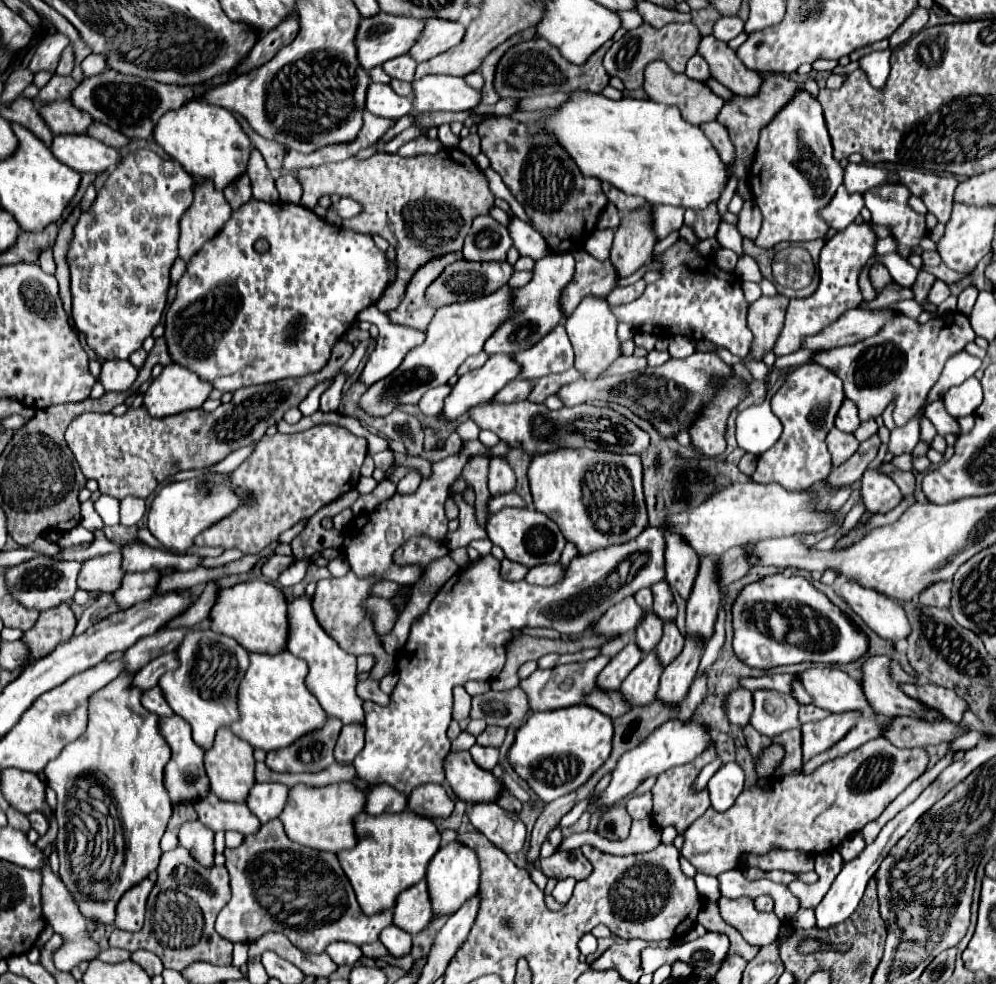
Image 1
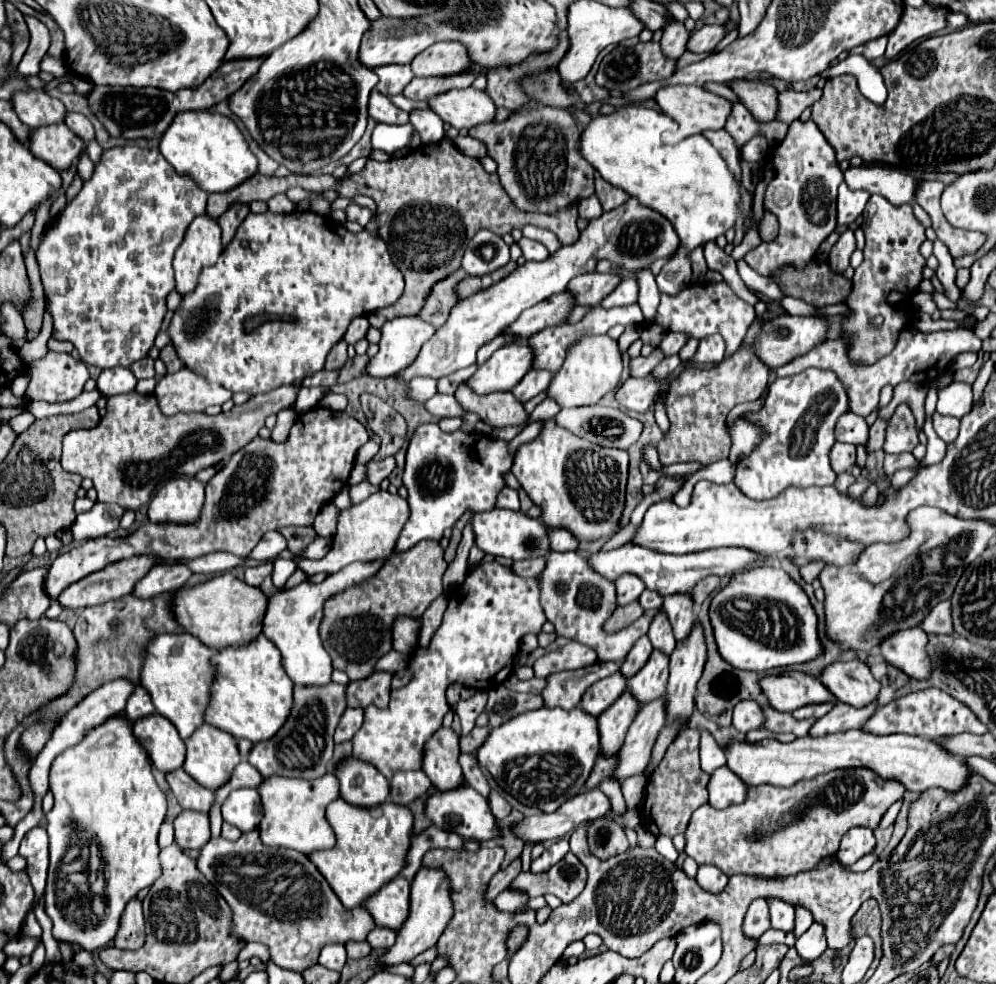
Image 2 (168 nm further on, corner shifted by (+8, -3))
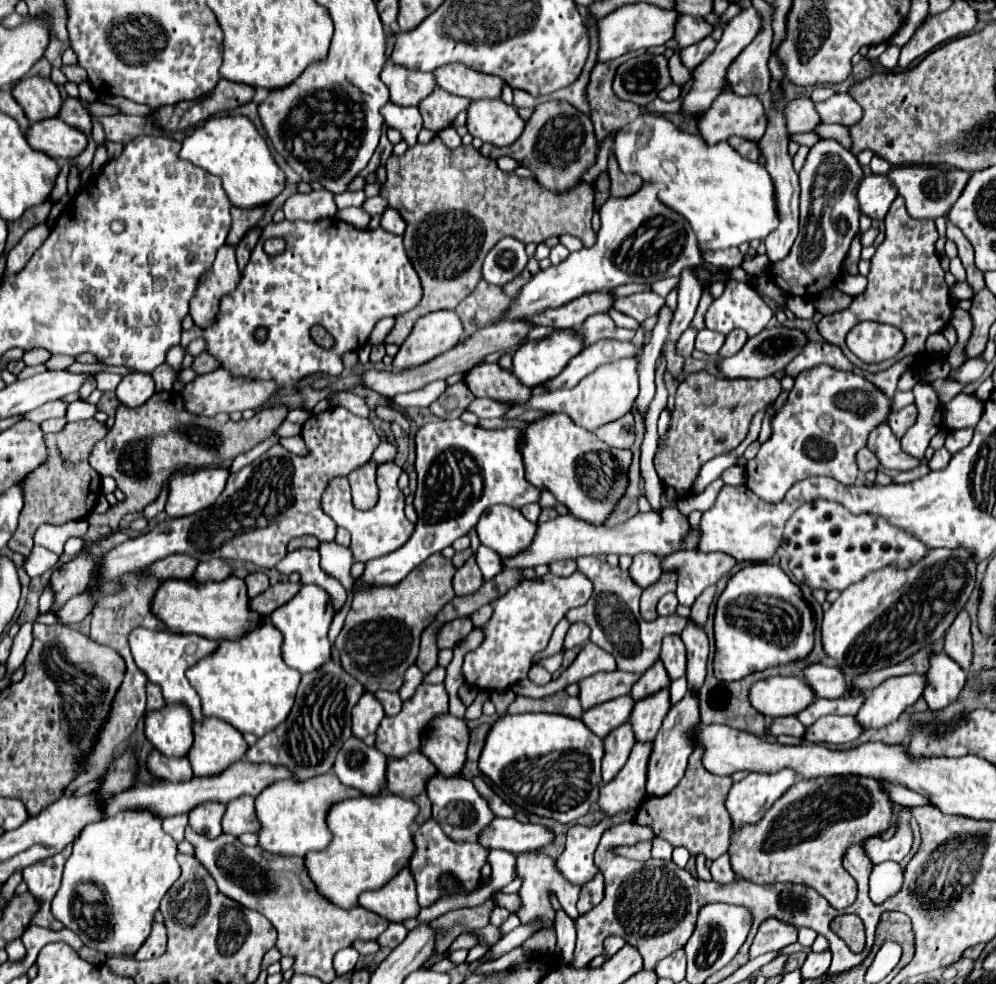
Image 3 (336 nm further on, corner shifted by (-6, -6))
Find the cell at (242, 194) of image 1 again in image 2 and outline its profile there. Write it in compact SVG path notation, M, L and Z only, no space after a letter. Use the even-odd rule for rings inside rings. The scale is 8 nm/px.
M238 203L238 207L230 207L230 211L226 211L226 215L222 215L222 219L218 219L218 223L222 227L222 245L224 247L234 239L236 229L240 227L240 223L244 221L244 217L248 213L250 213L248 205Z

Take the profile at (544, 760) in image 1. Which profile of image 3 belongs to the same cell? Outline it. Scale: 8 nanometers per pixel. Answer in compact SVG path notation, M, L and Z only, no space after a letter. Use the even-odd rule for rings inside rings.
M506 714L492 724L486 740L478 766L518 808L568 824L584 816L598 802L604 742L580 718ZM552 752L560 756L546 756Z

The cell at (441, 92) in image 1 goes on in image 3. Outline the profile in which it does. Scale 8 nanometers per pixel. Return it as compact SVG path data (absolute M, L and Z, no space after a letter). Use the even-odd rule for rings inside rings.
M500 98L472 102L468 108L468 132L494 146L510 146L522 134L524 124L516 108Z

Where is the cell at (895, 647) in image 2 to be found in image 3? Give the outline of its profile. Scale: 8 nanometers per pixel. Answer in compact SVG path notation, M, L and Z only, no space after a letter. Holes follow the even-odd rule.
M936 654L936 658L932 658L926 678L928 686L924 690L924 698L930 710L942 710L948 706L966 684L966 672L956 666L948 654Z

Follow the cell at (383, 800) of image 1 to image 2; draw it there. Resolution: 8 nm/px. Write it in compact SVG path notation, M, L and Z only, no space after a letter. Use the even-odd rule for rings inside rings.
M346 755L334 765L334 775L340 781L340 797L352 805L374 807L388 801L388 779L364 759Z

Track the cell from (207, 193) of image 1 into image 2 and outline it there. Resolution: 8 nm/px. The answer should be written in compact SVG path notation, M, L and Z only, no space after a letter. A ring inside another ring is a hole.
M208 215L198 217L190 223L186 239L176 251L174 257L174 275L176 291L184 297L192 293L198 285L198 275L204 267L210 267L218 261L222 253L222 231L214 219Z

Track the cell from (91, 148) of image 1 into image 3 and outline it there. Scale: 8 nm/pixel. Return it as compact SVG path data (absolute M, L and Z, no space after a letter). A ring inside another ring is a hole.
M52 118L32 124L28 130L28 144L36 150L42 150L50 158L64 162L74 160L86 148L88 138L78 128L60 122L60 118Z

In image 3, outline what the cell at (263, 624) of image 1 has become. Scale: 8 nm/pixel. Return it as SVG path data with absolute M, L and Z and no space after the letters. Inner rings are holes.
M234 576L222 582L204 584L196 580L168 580L160 584L160 590L152 600L152 610L172 632L198 634L212 640L236 640L256 624L252 620L252 610L248 610L248 600L244 580Z

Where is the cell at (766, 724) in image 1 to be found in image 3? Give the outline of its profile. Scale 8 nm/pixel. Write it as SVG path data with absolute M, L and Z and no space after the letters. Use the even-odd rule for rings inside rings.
M822 716L812 726L806 728L804 740L806 742L830 742L830 744L844 744L854 740L862 728L856 724L852 716Z

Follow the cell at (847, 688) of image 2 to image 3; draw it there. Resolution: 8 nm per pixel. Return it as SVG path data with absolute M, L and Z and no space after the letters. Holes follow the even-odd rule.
M810 664L804 670L804 680L812 686L818 698L844 698L852 694L852 690L848 690L850 682L846 680L844 672L826 664Z

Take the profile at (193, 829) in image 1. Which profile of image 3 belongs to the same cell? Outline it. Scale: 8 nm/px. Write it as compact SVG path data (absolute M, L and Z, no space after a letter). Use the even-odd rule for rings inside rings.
M208 802L202 806L196 806L190 812L190 826L198 834L204 834L208 838L218 838L222 834L222 816L224 816L226 806L218 802Z

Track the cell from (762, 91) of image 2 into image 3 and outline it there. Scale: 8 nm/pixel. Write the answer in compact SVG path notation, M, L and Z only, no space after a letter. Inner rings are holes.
M794 98L788 100L784 106L784 118L788 122L788 132L812 132L814 126L820 122L814 104L810 98Z

